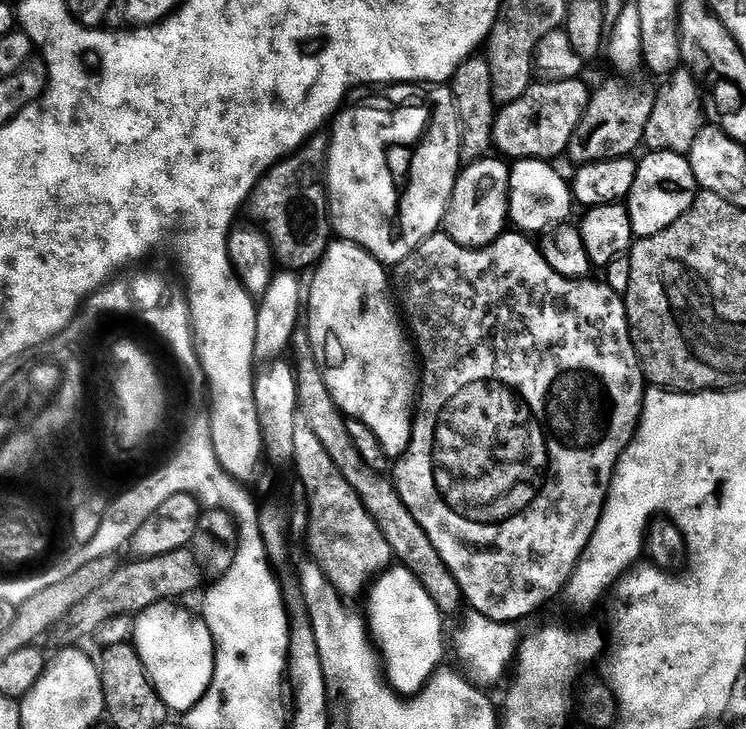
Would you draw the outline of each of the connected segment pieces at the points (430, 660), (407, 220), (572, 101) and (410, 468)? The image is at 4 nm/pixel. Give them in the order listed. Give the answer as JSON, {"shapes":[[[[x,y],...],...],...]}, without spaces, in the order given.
{"shapes":[[[[392,566],[381,571],[371,588],[366,625],[382,661],[383,675],[401,697],[415,697],[427,687],[436,669],[445,663],[445,613],[440,611],[422,581],[409,568]]],[[[436,86],[431,90],[436,94],[436,104],[440,104],[440,112],[436,112],[429,119],[428,131],[415,145],[416,153],[413,154],[412,165],[408,168],[408,182],[401,193],[397,213],[392,213],[394,229],[391,245],[403,246],[405,256],[416,252],[429,237],[441,229],[450,198],[453,197],[454,186],[462,171],[462,129],[456,105],[457,93],[448,86]]],[[[577,78],[574,80],[544,82],[548,84],[536,82],[533,83],[531,88],[526,90],[526,94],[522,94],[522,98],[503,105],[497,111],[496,125],[492,131],[492,143],[495,151],[504,158],[512,156],[511,159],[513,161],[543,160],[552,162],[556,157],[563,157],[571,144],[572,135],[576,133],[576,128],[588,108],[590,88],[587,88],[582,81],[583,79]]],[[[412,434],[411,446],[404,454],[400,465],[396,468],[396,476],[394,475],[394,483],[397,492],[400,493],[402,502],[410,510],[410,514],[414,514],[414,518],[418,522],[418,526],[422,526],[426,530],[426,534],[430,538],[430,542],[434,542],[434,550],[442,550],[441,556],[446,556],[447,560],[456,560],[458,558],[458,550],[454,550],[458,542],[478,542],[482,540],[490,540],[492,538],[492,530],[484,530],[490,528],[488,524],[482,526],[472,526],[456,516],[452,516],[452,512],[448,512],[438,500],[436,500],[436,492],[432,486],[432,472],[430,472],[430,458],[428,458],[428,446],[430,444],[426,438],[422,438],[420,434]]]]}

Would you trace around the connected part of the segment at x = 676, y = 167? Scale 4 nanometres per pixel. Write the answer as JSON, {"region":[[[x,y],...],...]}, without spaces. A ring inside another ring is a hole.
{"region":[[[648,152],[645,155],[645,160],[642,159],[637,163],[636,166],[636,177],[634,178],[634,186],[632,187],[632,193],[626,197],[626,207],[628,213],[630,214],[630,218],[632,219],[632,230],[633,233],[637,237],[643,238],[645,236],[653,236],[654,234],[658,234],[662,230],[666,230],[674,223],[678,218],[682,218],[686,213],[691,212],[692,204],[695,203],[696,197],[698,195],[698,185],[696,179],[694,178],[694,170],[690,166],[690,162],[688,161],[687,155],[678,153],[678,152]]]}

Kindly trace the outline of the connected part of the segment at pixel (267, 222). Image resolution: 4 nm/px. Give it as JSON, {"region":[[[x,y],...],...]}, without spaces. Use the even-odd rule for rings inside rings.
{"region":[[[313,134],[296,149],[295,153],[284,157],[269,168],[260,177],[250,197],[250,208],[264,219],[263,225],[271,236],[271,242],[276,253],[276,259],[281,265],[311,269],[324,259],[328,253],[328,245],[333,243],[332,212],[328,208],[328,185],[326,183],[326,168],[322,163],[327,161],[330,140],[327,135]]]}

